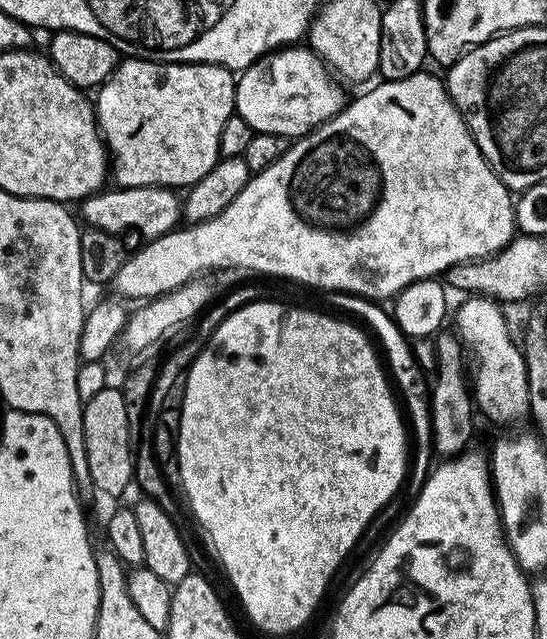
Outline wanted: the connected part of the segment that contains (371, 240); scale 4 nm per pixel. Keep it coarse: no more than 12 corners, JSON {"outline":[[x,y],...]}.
{"outline":[[441,77],[385,80],[125,302],[245,268],[388,302],[502,251],[513,193]]}

